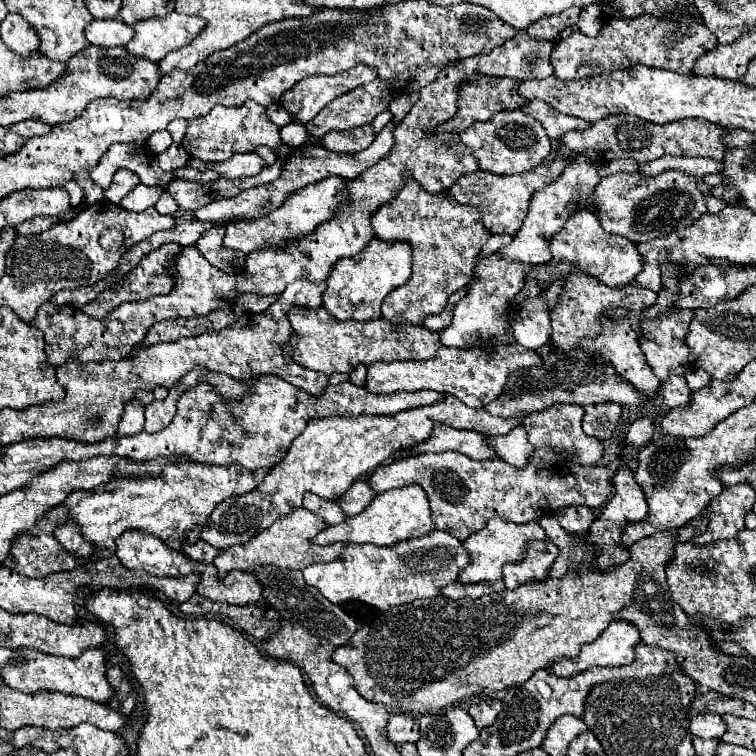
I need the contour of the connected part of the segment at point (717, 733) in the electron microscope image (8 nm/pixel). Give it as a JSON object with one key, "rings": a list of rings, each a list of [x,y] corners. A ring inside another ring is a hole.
{"rings":[[[696,715],[692,721],[690,721],[690,733],[694,737],[716,737],[720,739],[726,731],[726,725],[722,721],[720,715]]]}

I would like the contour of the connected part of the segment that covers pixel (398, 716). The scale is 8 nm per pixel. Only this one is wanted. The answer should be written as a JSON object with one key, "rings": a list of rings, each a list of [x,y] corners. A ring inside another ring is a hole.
{"rings":[[[390,713],[388,719],[388,739],[396,745],[416,743],[420,738],[419,725],[406,713]]]}

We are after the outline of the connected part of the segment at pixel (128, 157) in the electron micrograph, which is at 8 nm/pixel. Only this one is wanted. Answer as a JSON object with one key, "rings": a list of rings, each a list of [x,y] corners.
{"rings":[[[142,141],[142,143],[114,143],[102,155],[100,163],[92,171],[92,179],[102,189],[108,189],[112,175],[122,167],[138,173],[138,177],[144,185],[168,185],[172,179],[190,179],[190,181],[200,181],[200,183],[208,183],[208,181],[216,179],[214,173],[196,173],[196,169],[188,167],[188,165],[172,172],[163,171],[158,167],[158,159],[150,151],[146,141]]]}

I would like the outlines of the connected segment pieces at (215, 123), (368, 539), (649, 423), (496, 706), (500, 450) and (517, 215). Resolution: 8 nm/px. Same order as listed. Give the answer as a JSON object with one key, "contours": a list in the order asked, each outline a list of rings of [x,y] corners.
{"contours":[[[[246,101],[240,107],[215,105],[208,115],[188,121],[186,134],[182,140],[182,147],[192,157],[198,157],[202,161],[224,161],[236,151],[246,153],[246,151],[254,151],[260,145],[276,149],[276,155],[282,163],[292,153],[292,147],[280,139],[280,127],[268,119],[266,109],[256,101]]],[[[404,485],[396,489],[388,489],[380,493],[362,513],[354,517],[346,517],[344,523],[334,525],[324,529],[318,537],[318,545],[330,545],[336,541],[342,543],[374,543],[374,545],[394,545],[398,541],[410,539],[410,537],[420,537],[424,533],[430,533],[434,529],[432,517],[430,517],[430,505],[428,497],[422,489],[422,485]]],[[[638,417],[630,427],[628,427],[628,433],[626,433],[626,441],[628,445],[632,447],[640,447],[644,443],[648,443],[654,435],[656,427],[654,427],[654,419],[652,417]]],[[[486,697],[486,699],[470,705],[470,707],[468,707],[468,713],[470,713],[470,717],[474,719],[476,727],[478,727],[478,729],[484,729],[484,727],[488,727],[488,725],[494,723],[496,715],[500,713],[500,709],[502,709],[502,701],[500,701],[500,699],[490,699],[490,697]]],[[[524,427],[512,429],[506,437],[490,437],[488,445],[510,465],[522,467],[526,463],[526,457],[532,453],[532,445],[526,441],[526,431]]],[[[564,159],[552,161],[548,167],[540,165],[528,173],[516,173],[516,175],[492,175],[484,171],[476,171],[470,175],[460,177],[450,189],[450,197],[456,201],[462,201],[462,205],[472,205],[482,213],[482,221],[490,233],[506,233],[516,235],[520,225],[524,223],[524,217],[528,215],[528,203],[536,189],[548,185],[552,179],[556,179],[564,169]]]]}

